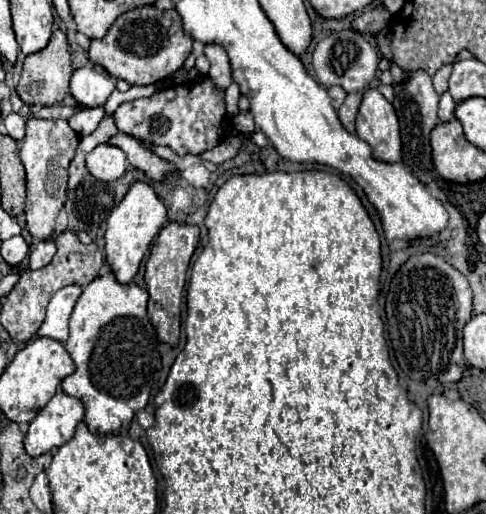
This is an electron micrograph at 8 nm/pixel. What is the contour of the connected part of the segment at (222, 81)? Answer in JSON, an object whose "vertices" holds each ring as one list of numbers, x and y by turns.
{"vertices":[[208,43,208,45,204,45,204,55,210,59,208,77,220,89,226,89,232,83,232,67,230,67,230,59,228,59,224,47,216,45,216,43]]}

